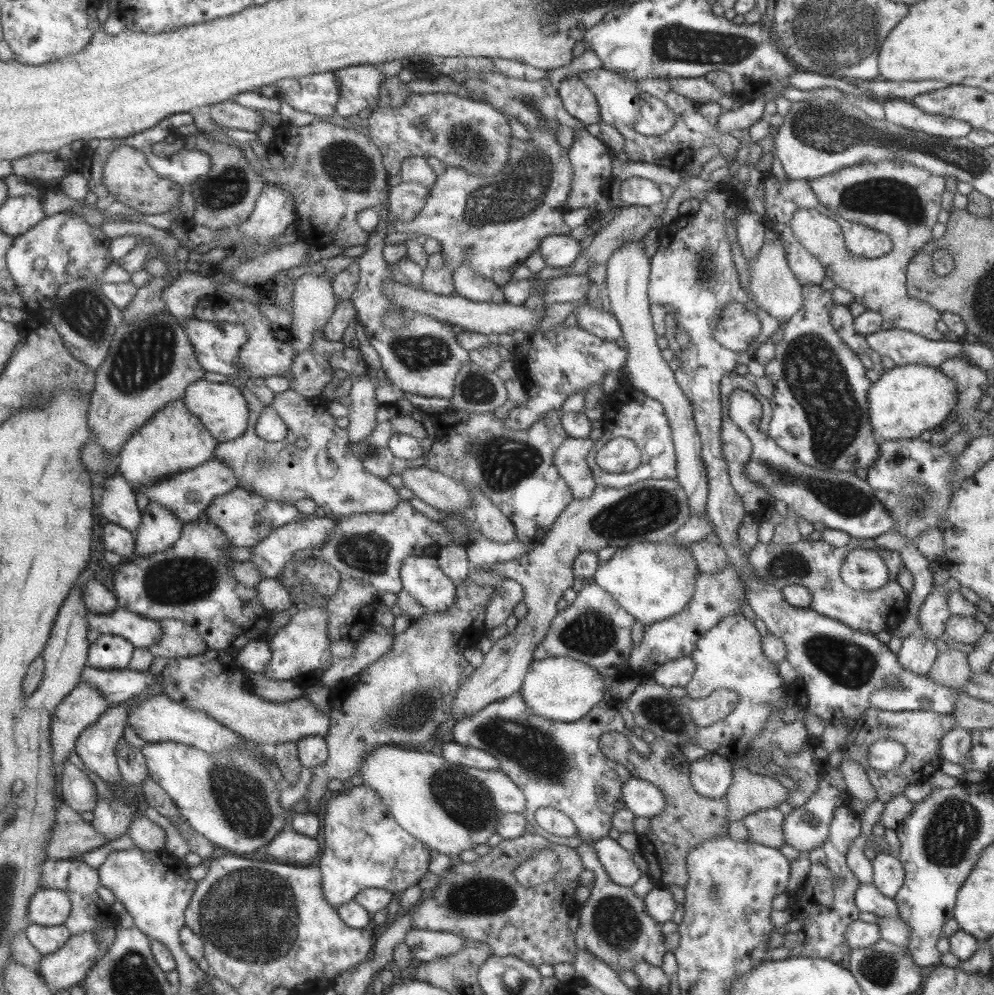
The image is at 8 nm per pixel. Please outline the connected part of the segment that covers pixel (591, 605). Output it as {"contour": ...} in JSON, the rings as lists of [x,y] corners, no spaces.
{"contour":[[[586,581],[577,595],[572,604],[558,611],[544,640],[534,651],[534,659],[568,657],[593,666],[611,680],[616,674],[615,666],[628,662],[632,652],[631,632],[635,618],[592,581]]]}

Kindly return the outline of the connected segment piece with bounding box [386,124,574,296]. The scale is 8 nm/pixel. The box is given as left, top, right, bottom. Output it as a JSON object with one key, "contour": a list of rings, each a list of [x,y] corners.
{"contour":[[[525,125],[530,133],[530,140],[522,142],[516,136],[512,136],[510,142],[510,154],[508,154],[508,164],[504,170],[500,170],[494,176],[474,176],[468,174],[464,168],[454,168],[447,166],[446,170],[437,176],[436,182],[430,188],[429,196],[424,208],[414,216],[410,222],[398,222],[392,212],[388,209],[386,223],[394,230],[406,233],[417,232],[421,239],[427,237],[435,238],[442,246],[441,251],[445,267],[436,269],[426,266],[423,269],[423,279],[420,282],[421,288],[452,296],[456,294],[452,274],[460,261],[468,260],[476,274],[480,274],[503,287],[508,283],[512,273],[524,265],[526,259],[540,246],[540,240],[546,236],[558,234],[570,234],[570,226],[562,219],[564,212],[568,211],[566,200],[572,191],[572,179],[574,179],[574,168],[570,162],[569,149],[563,148],[556,135],[550,134],[544,128],[531,128]]]}

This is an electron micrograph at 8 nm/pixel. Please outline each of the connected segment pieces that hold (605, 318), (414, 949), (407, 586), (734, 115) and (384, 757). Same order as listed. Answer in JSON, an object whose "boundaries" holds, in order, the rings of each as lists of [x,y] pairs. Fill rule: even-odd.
{"boundaries":[[[[590,304],[576,306],[573,311],[578,326],[599,338],[621,342],[623,333],[620,323],[609,311],[594,309]]],[[[412,928],[406,934],[405,944],[409,946],[414,961],[430,962],[450,954],[457,953],[464,947],[466,938],[452,932],[421,930]]],[[[408,556],[400,568],[400,578],[403,590],[416,598],[426,608],[426,613],[446,612],[457,597],[457,586],[442,572],[436,556]]],[[[760,97],[750,103],[743,103],[742,106],[738,106],[736,109],[730,111],[724,111],[718,118],[718,124],[716,127],[722,131],[722,133],[730,133],[732,130],[742,130],[743,128],[749,128],[755,121],[764,117],[764,109],[768,98]]],[[[385,744],[382,745],[374,751],[368,753],[366,758],[362,759],[360,763],[360,770],[357,774],[357,780],[361,781],[362,784],[372,788],[380,799],[387,804],[392,817],[398,822],[398,825],[406,830],[409,834],[420,840],[426,847],[430,850],[438,851],[444,855],[448,855],[454,860],[458,859],[462,851],[468,849],[474,849],[480,844],[488,845],[489,838],[497,833],[497,827],[501,817],[507,813],[525,813],[526,809],[526,796],[520,791],[518,785],[516,785],[508,775],[505,775],[502,771],[496,770],[482,770],[479,768],[470,768],[464,765],[453,766],[452,763],[448,763],[444,757],[438,752],[431,751],[419,751],[416,748],[409,748],[408,750],[399,747],[398,745]]]]}

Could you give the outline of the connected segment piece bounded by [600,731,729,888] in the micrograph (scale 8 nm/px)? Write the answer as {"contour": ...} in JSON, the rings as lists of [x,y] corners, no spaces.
{"contour":[[[605,732],[600,738],[600,750],[616,762],[624,765],[641,780],[646,780],[660,788],[667,803],[660,815],[654,816],[650,822],[650,830],[640,836],[639,850],[648,863],[647,874],[657,886],[686,886],[688,882],[687,855],[704,840],[728,836],[727,822],[728,803],[722,799],[712,799],[701,796],[694,791],[688,775],[689,763],[682,753],[682,748],[674,743],[658,737],[651,744],[648,756],[640,755],[631,742],[619,732]]]}

